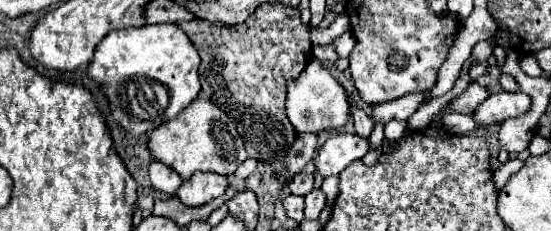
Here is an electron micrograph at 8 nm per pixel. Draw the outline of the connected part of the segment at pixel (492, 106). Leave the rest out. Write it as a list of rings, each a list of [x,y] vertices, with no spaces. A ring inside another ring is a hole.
[[[501,91],[497,95],[489,95],[475,111],[473,119],[481,127],[489,127],[495,123],[503,123],[509,117],[519,117],[527,113],[531,107],[531,97],[525,93],[507,93]]]

